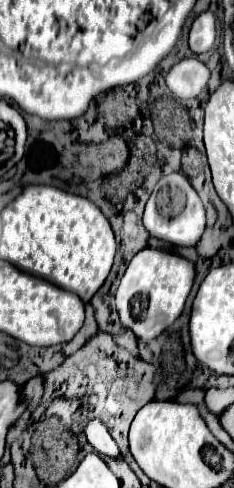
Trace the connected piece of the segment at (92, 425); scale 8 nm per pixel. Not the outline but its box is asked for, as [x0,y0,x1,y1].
[84,421,120,459]

